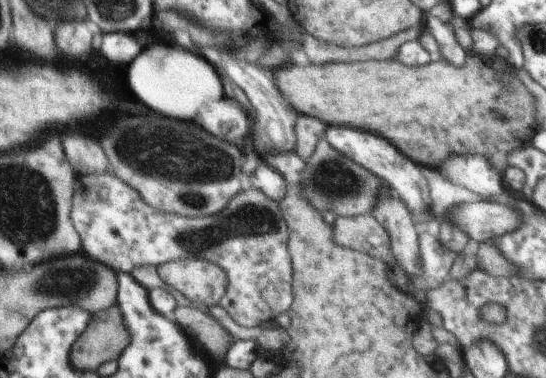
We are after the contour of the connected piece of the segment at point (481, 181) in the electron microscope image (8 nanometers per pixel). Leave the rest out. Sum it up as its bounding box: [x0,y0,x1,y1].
[434,152,503,195]

